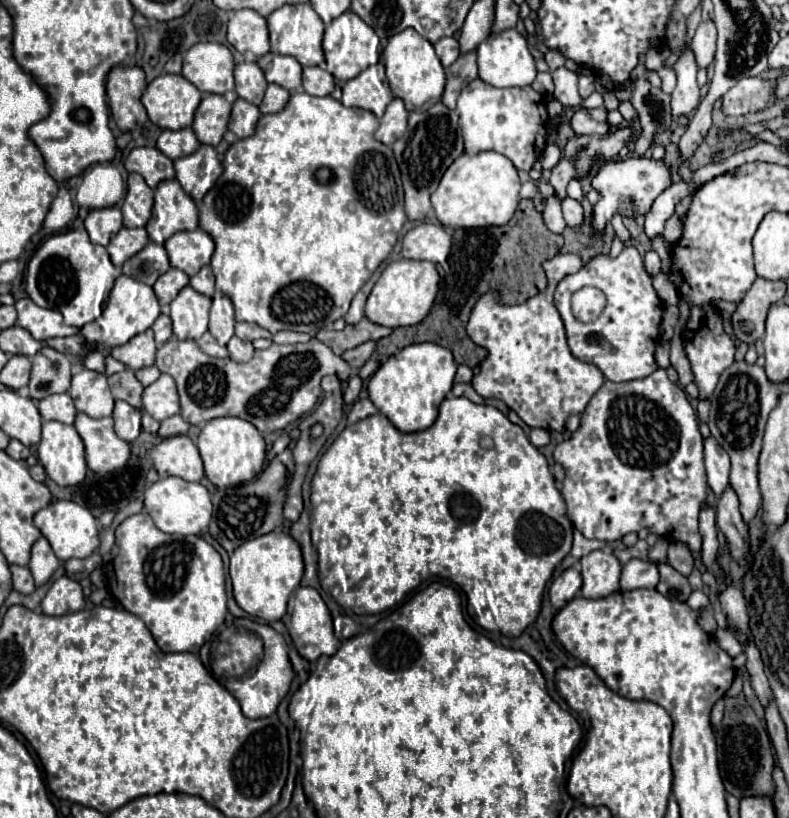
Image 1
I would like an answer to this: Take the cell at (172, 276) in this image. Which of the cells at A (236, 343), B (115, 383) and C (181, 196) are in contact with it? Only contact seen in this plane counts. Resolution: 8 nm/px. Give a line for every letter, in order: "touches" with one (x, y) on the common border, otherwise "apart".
A: apart
B: apart
C: apart

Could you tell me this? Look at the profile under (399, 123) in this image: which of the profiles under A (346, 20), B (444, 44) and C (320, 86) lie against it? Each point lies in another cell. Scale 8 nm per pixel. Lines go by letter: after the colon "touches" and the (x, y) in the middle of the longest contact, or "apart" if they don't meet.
A: apart
B: apart
C: apart

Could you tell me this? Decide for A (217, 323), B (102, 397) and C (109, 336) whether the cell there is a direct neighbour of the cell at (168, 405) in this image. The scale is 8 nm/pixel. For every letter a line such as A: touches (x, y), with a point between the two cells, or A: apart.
A: apart
B: apart
C: apart

